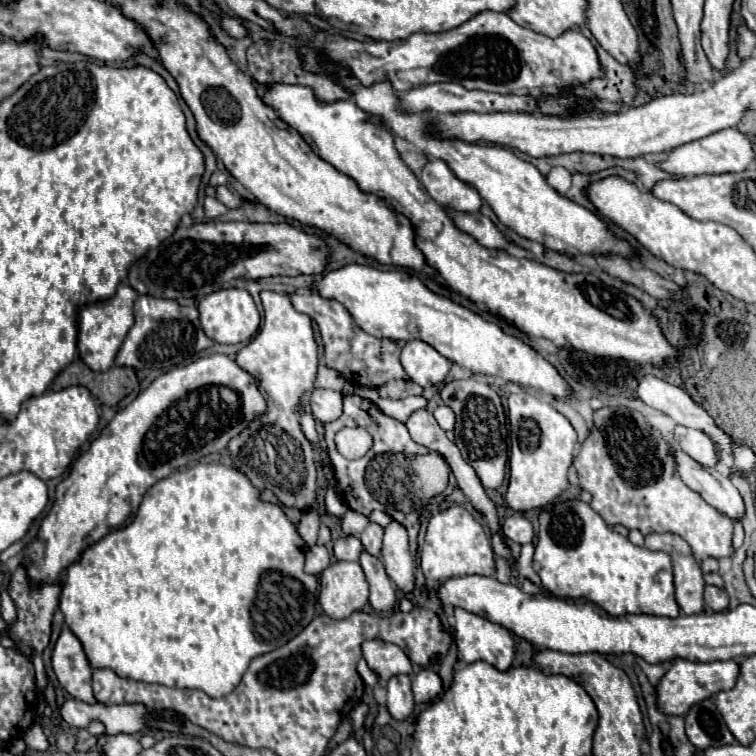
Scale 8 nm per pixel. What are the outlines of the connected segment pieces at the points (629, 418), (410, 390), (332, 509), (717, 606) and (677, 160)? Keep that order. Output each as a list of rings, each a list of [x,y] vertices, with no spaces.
[[[604,406],[600,410],[594,410],[594,424],[588,432],[588,438],[580,444],[578,456],[574,458],[574,468],[578,472],[578,484],[582,490],[592,494],[590,506],[596,510],[608,526],[622,524],[628,530],[636,528],[644,536],[648,534],[678,534],[682,536],[698,562],[704,558],[726,558],[732,556],[732,522],[730,518],[724,518],[714,506],[708,506],[704,498],[700,498],[698,492],[688,488],[676,468],[676,458],[672,456],[670,444],[662,438],[660,432],[656,432],[652,426],[648,426],[642,420],[642,414],[630,408],[610,408]]]
[[[392,380],[392,382],[386,382],[384,386],[378,388],[378,394],[382,398],[392,398],[392,400],[402,400],[406,396],[412,396],[412,394],[422,394],[424,388],[414,382],[404,382],[404,380]]]
[[[330,484],[328,492],[326,492],[324,510],[326,510],[328,514],[334,514],[334,516],[342,516],[342,514],[348,510],[348,506],[342,502],[342,498],[340,498],[340,494],[338,494],[338,488],[336,488],[334,484]]]
[[[706,584],[706,588],[704,588],[704,604],[706,604],[710,610],[720,612],[720,610],[726,610],[726,608],[728,608],[728,596],[726,596],[724,590]]]
[[[738,128],[720,130],[716,134],[710,134],[706,138],[688,142],[684,146],[678,146],[670,152],[668,160],[660,164],[662,170],[678,176],[700,176],[700,174],[724,174],[724,172],[740,172],[746,170],[748,164],[754,160],[754,146],[748,134],[740,132]]]

